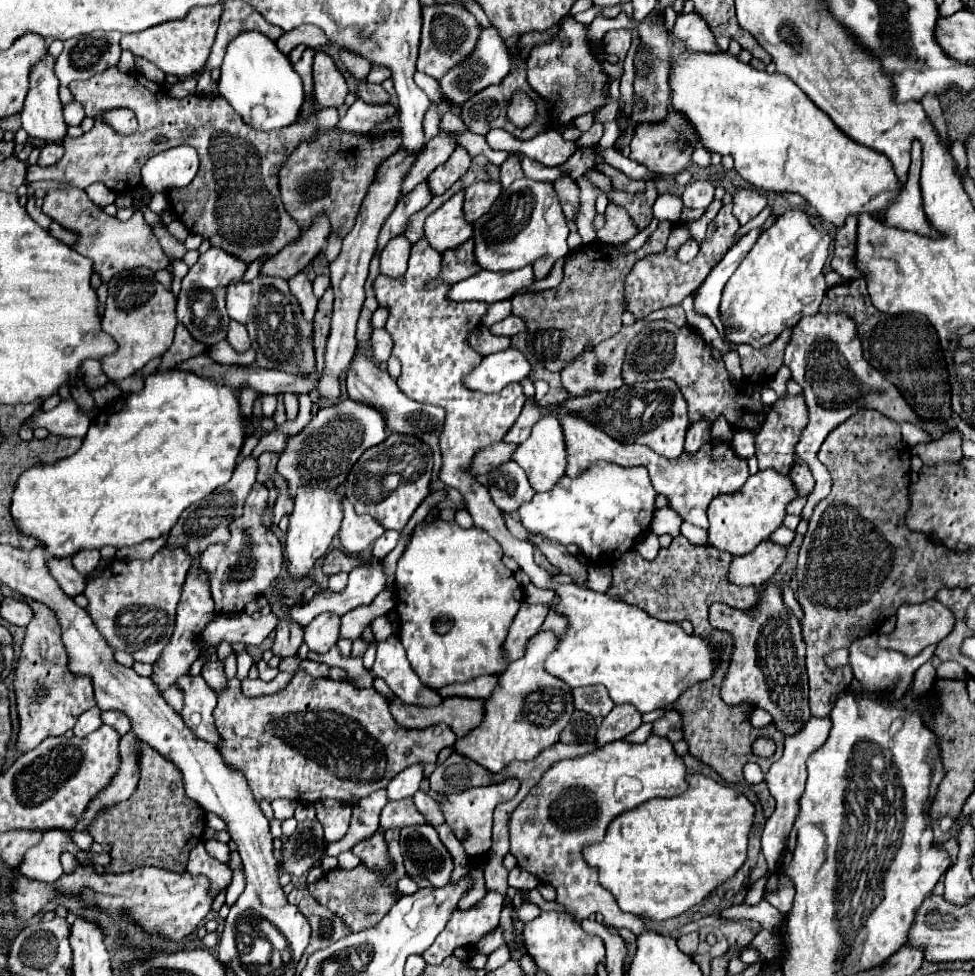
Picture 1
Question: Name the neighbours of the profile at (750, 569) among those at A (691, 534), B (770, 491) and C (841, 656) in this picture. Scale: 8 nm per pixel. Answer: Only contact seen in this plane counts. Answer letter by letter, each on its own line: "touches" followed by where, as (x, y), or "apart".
A: apart
B: touches (753, 549)
C: apart

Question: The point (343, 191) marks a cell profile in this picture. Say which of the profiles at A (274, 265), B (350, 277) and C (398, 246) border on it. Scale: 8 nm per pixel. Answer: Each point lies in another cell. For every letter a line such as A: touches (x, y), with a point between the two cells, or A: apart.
A: touches (315, 218)
B: touches (368, 191)
C: apart

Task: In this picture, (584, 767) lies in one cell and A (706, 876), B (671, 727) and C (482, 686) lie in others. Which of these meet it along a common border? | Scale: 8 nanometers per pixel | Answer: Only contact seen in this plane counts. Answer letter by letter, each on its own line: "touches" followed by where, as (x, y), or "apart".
A: touches (603, 838)
B: touches (663, 737)
C: apart

